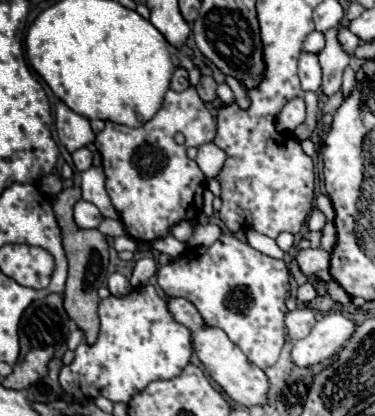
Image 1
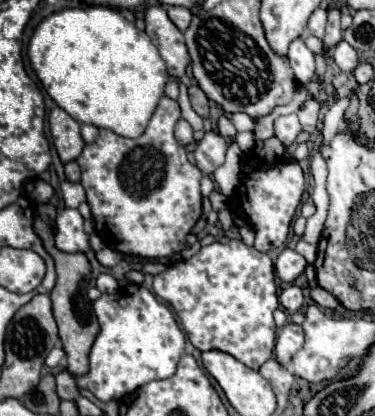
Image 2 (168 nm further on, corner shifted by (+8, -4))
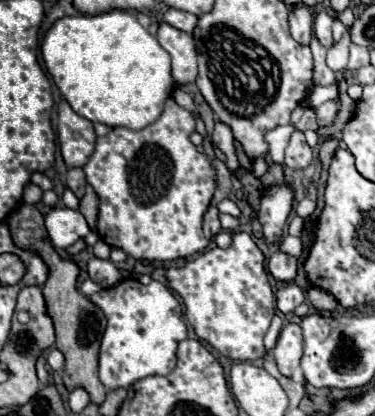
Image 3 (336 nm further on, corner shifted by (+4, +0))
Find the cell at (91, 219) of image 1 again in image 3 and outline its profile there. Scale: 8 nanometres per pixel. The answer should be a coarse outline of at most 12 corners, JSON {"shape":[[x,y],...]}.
{"shape":[[52,208],[46,230],[56,248],[78,240],[88,246],[98,234],[72,208]]}

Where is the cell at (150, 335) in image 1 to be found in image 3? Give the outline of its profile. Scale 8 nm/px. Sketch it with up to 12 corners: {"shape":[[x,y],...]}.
{"shape":[[122,280],[90,300],[108,318],[108,390],[166,376],[186,338],[168,286]]}

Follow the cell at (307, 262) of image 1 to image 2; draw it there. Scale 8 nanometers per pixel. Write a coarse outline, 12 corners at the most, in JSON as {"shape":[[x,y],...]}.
{"shape":[[284,248],[274,262],[282,282],[292,282],[308,262]]}

